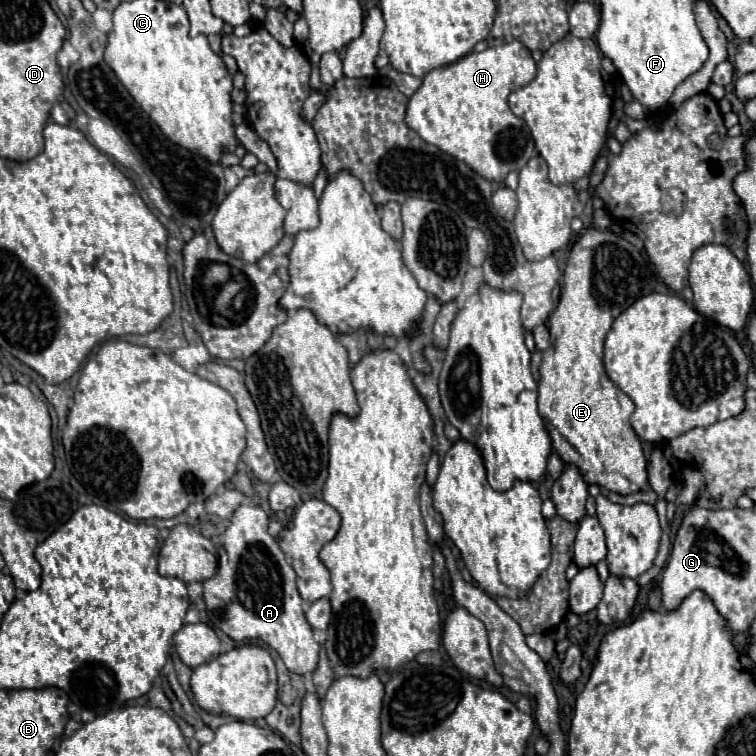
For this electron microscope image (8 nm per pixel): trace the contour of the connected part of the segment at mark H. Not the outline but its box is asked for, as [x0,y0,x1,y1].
[405,41,537,181]

